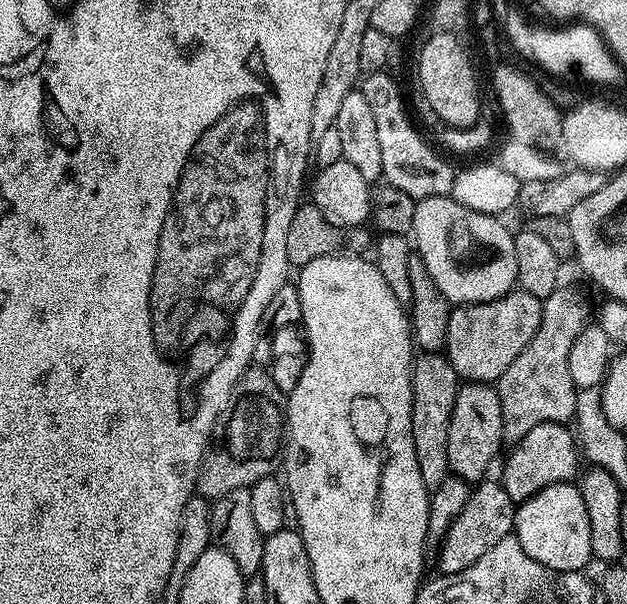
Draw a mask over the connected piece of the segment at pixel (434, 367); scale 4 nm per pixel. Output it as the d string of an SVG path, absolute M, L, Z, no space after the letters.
M418 353L413 359L413 375L411 388L413 389L413 411L411 412L411 432L413 433L413 456L419 460L419 476L423 476L423 484L431 492L443 484L443 480L450 477L451 471L447 460L447 428L451 428L451 408L455 408L455 396L459 379L455 368L444 353Z

